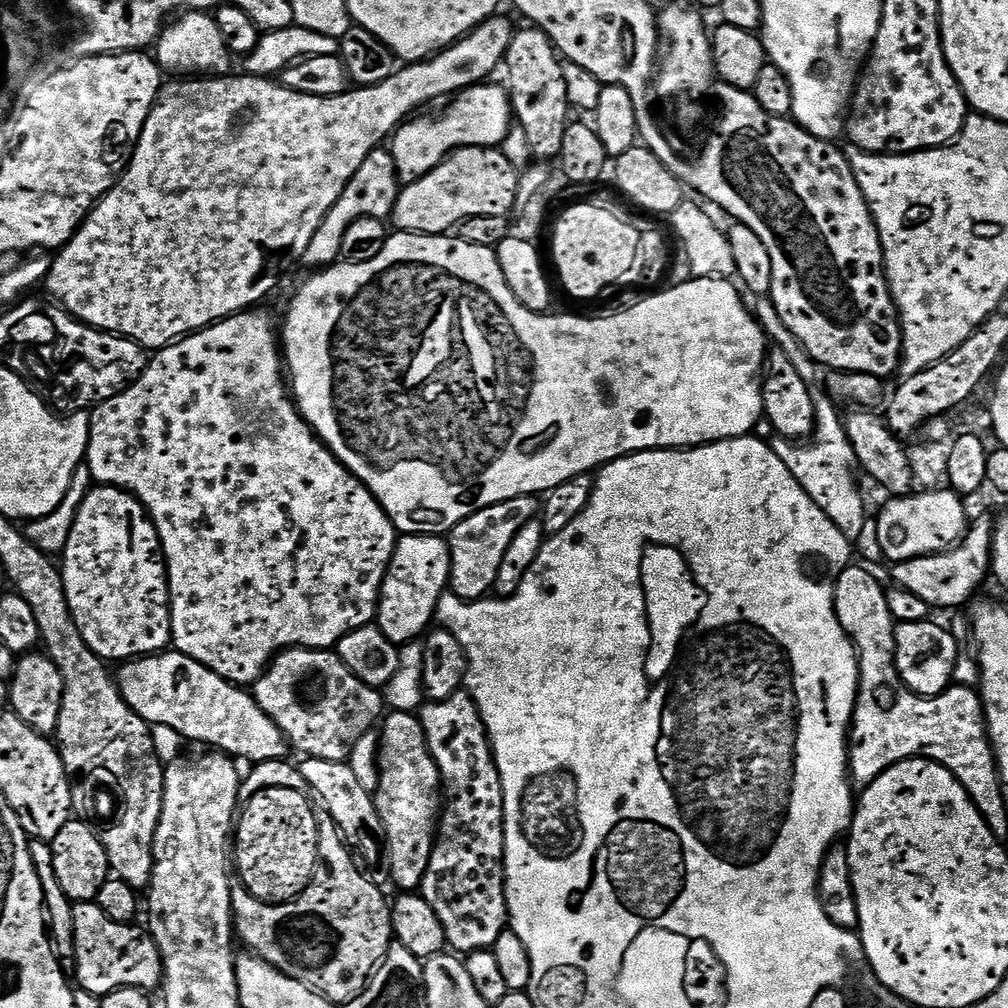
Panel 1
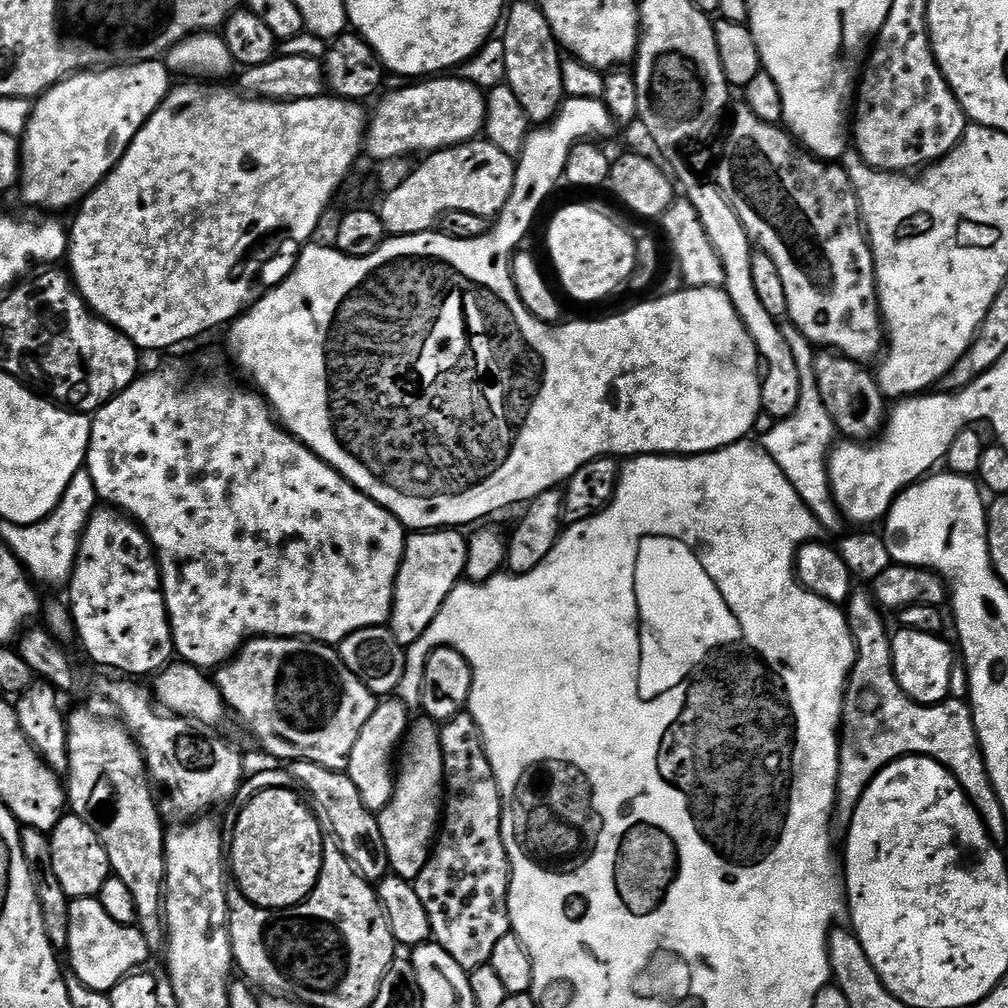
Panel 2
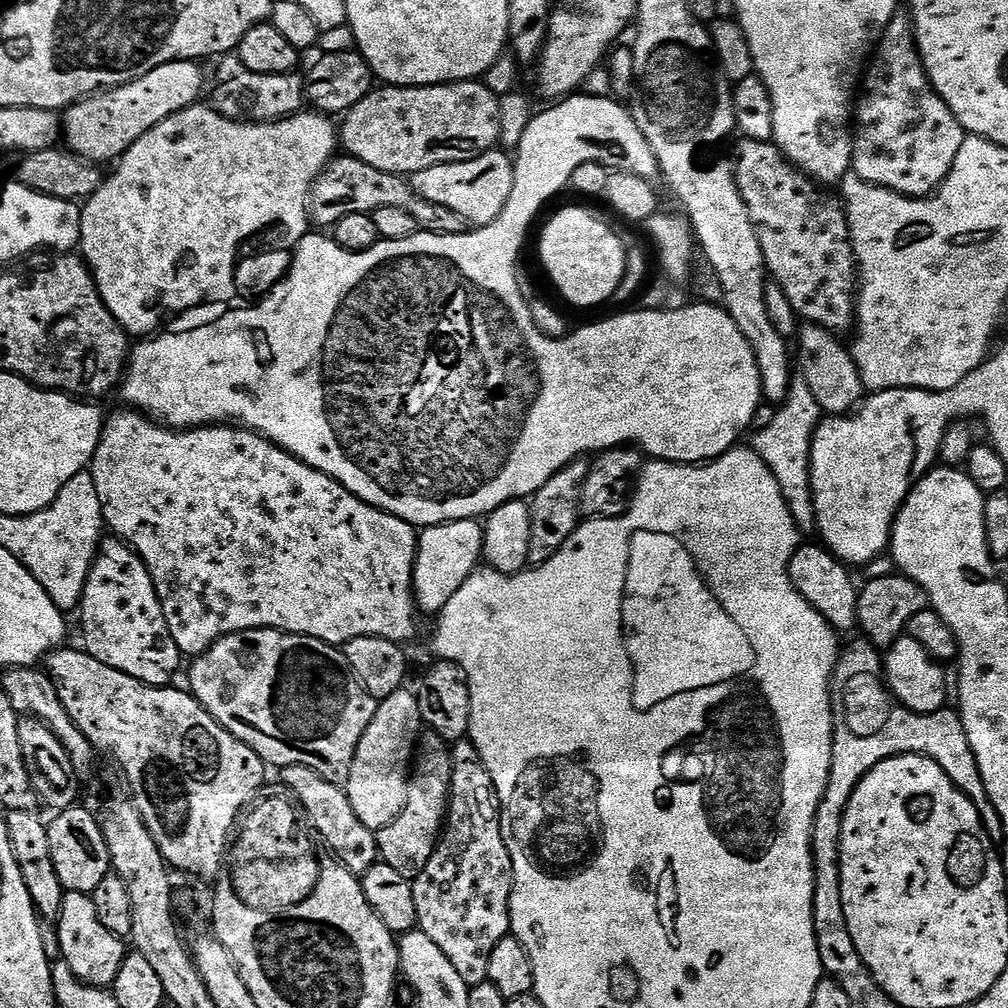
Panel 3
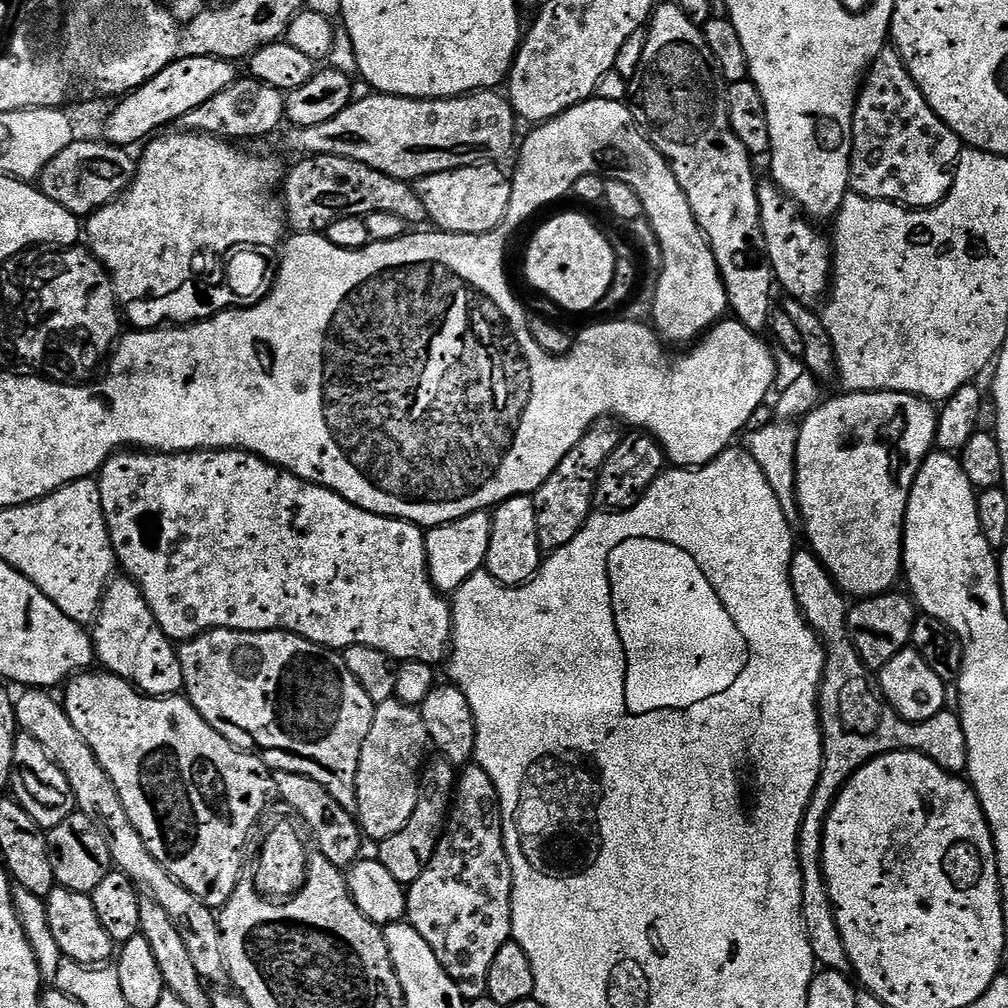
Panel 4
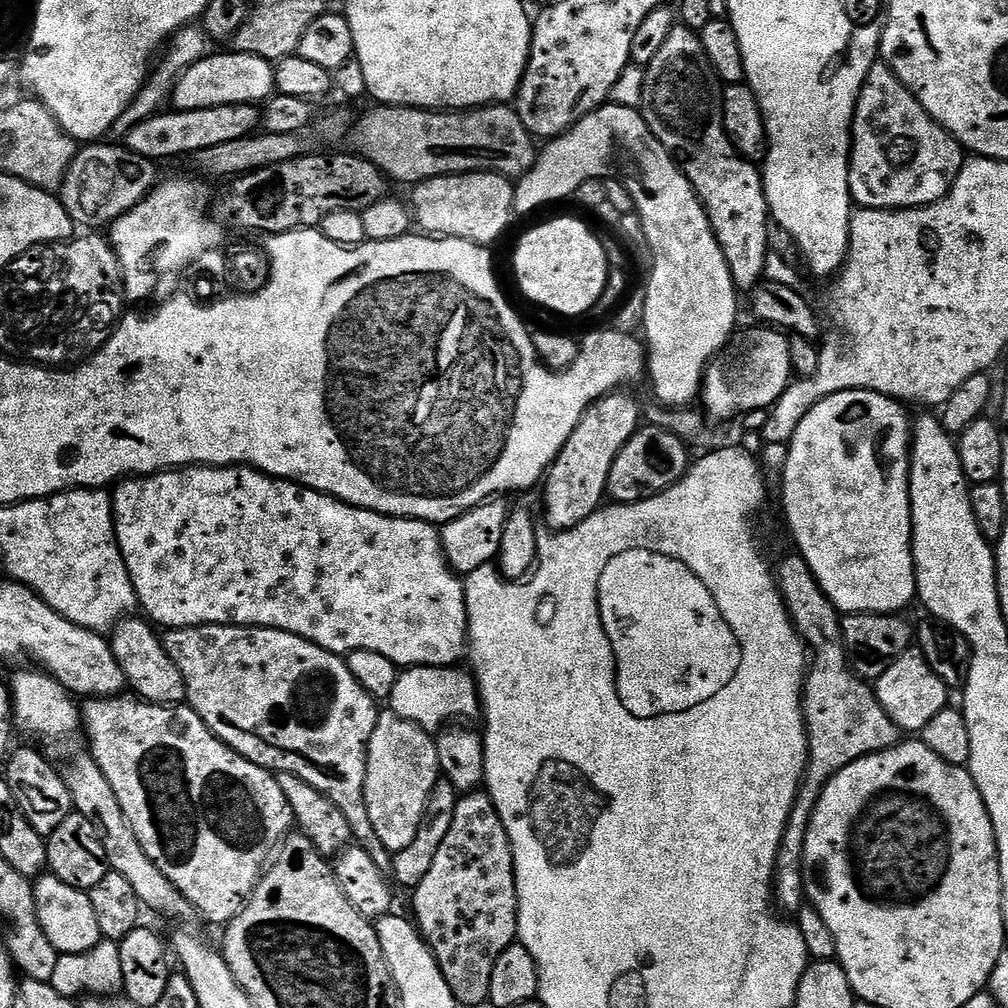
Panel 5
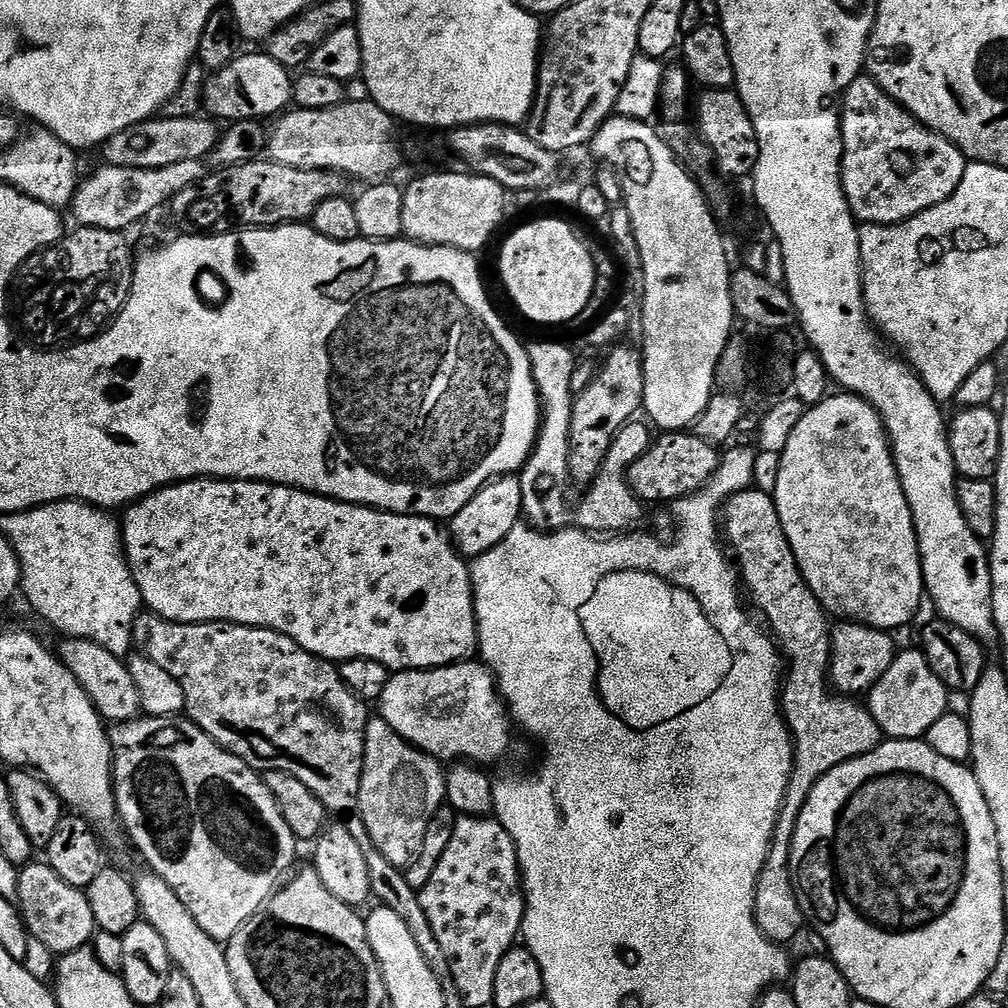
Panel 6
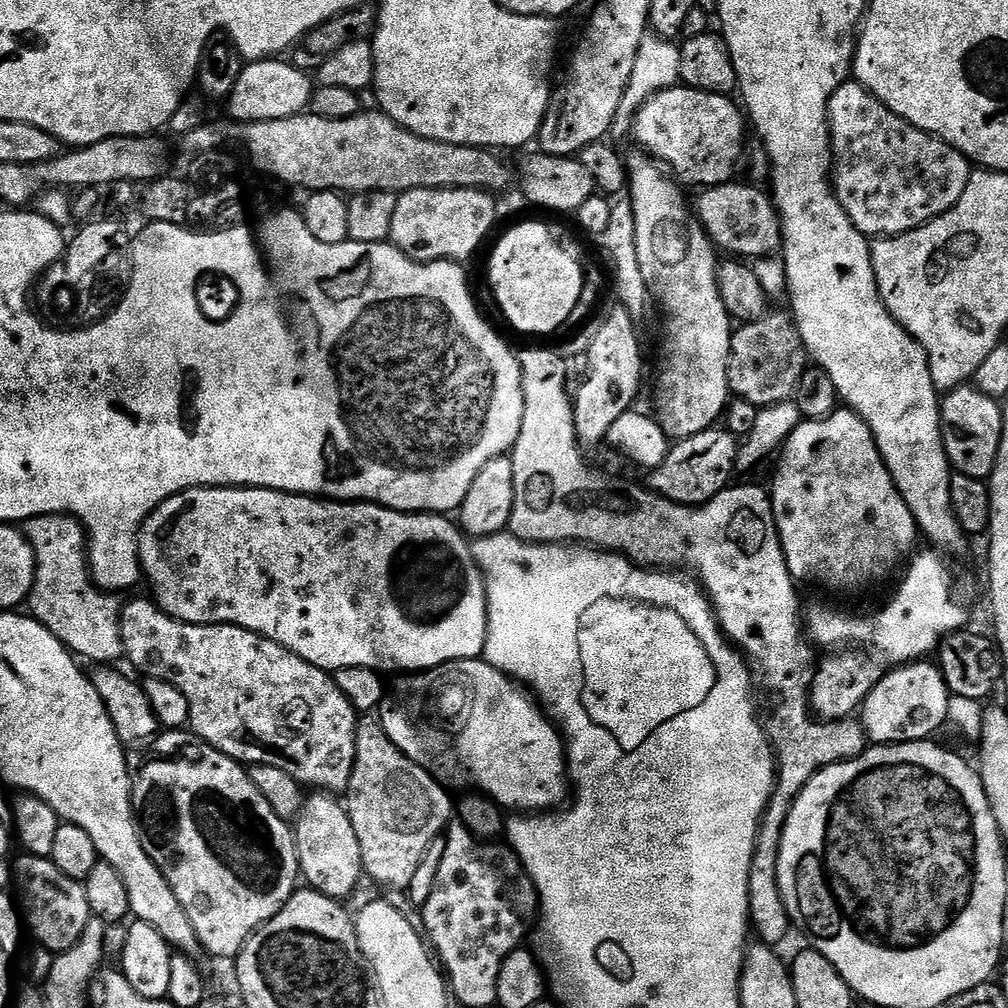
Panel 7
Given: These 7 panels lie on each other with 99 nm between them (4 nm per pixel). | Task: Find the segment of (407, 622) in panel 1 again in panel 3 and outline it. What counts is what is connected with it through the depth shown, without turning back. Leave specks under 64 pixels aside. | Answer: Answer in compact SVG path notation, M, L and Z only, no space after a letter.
M479 519L451 520L423 529L416 542L412 595L421 613L438 614L458 594L462 582L477 571L483 557L484 525Z

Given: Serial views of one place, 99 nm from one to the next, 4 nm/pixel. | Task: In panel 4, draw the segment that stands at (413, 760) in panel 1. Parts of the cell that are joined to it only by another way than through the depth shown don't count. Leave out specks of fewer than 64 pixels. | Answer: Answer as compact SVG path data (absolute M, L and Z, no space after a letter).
M436 758L423 769L420 778L420 797L418 806L414 806L414 814L410 814L410 822L398 834L379 841L378 859L398 882L405 886L412 884L426 870L430 858L434 858L434 850L438 846L441 836L446 831L450 819L452 802L456 794L457 769L449 760Z

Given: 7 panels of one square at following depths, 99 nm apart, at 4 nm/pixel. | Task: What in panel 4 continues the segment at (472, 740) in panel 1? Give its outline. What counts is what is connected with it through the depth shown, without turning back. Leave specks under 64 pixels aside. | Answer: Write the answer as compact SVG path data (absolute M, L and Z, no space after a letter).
M469 763L459 773L450 819L434 858L406 891L407 923L426 938L426 946L434 950L465 1001L487 996L490 965L498 950L512 940L512 867L504 845L498 790L479 764Z

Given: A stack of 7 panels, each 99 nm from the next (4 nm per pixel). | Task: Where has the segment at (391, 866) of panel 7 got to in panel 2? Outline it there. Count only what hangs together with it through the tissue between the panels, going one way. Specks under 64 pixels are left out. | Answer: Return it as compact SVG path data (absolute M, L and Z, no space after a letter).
M388 698L377 703L374 714L370 714L370 722L362 726L362 734L358 734L358 742L354 742L354 750L350 750L350 758L346 775L354 786L358 786L358 794L362 794L362 802L371 812L379 814L390 802L396 785L394 761L398 749L404 743L410 723L409 705L399 698Z

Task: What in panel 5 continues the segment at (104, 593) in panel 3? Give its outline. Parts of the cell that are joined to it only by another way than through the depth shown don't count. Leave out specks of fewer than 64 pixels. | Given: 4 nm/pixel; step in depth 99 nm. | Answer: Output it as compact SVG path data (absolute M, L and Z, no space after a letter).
M136 619L121 620L110 633L112 653L118 666L122 666L122 674L126 674L128 688L139 699L147 700L149 704L183 705L186 700L186 686L178 666L174 666L170 654L166 654L164 641L158 635L157 629L147 619Z

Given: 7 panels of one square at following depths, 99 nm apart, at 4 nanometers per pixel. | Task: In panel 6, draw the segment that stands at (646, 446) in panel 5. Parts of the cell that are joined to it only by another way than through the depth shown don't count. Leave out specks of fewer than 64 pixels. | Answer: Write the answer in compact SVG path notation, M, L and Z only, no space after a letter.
M665 431L658 436L660 437L637 460L633 459L629 463L626 473L632 493L649 505L656 504L659 500L675 502L683 496L699 492L716 473L721 457L717 445L704 441L691 431Z

